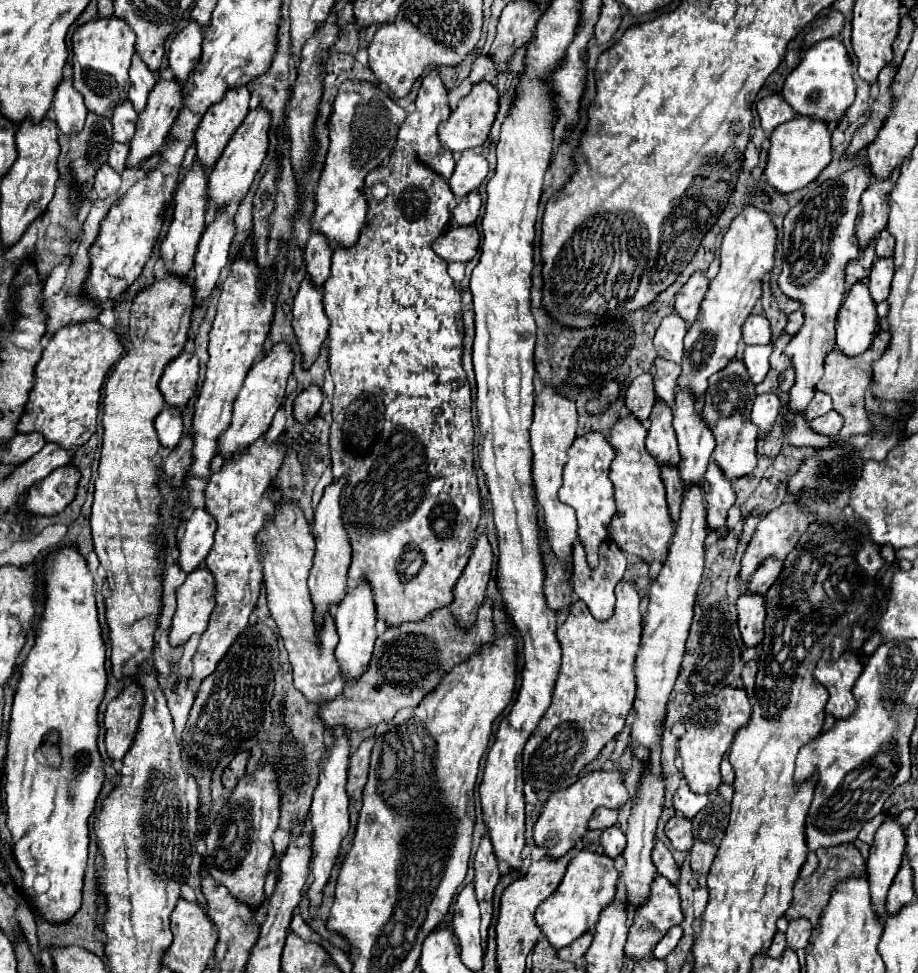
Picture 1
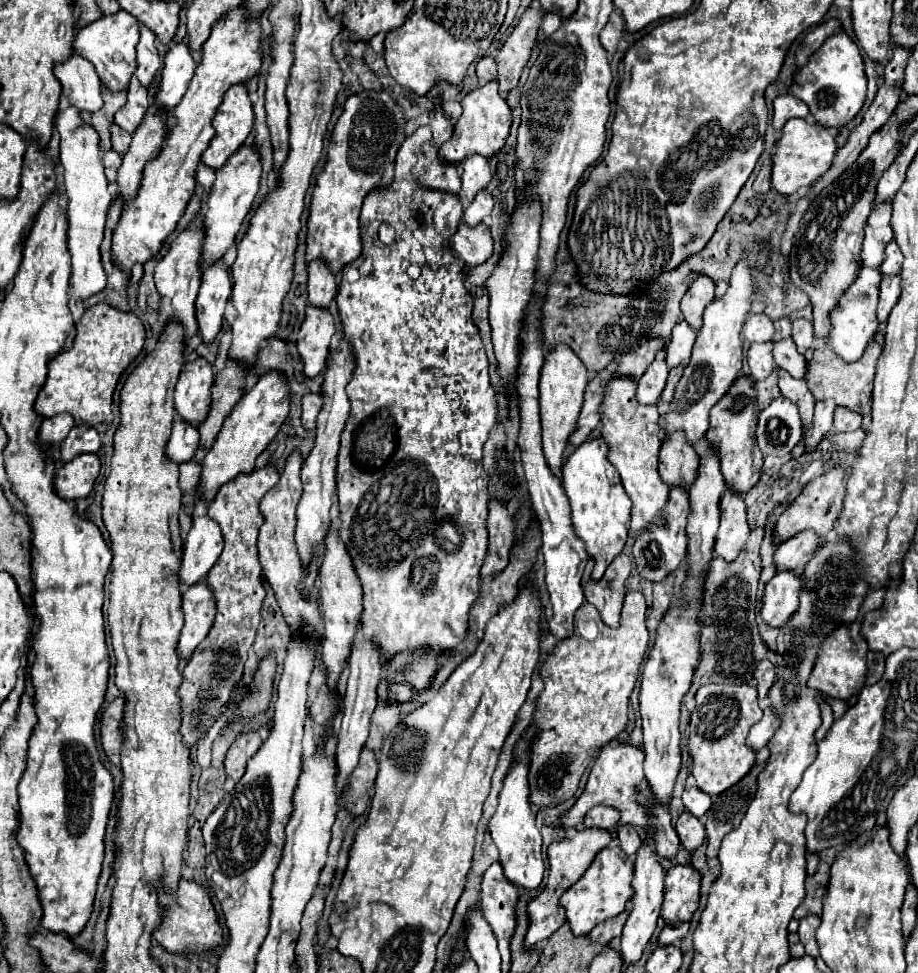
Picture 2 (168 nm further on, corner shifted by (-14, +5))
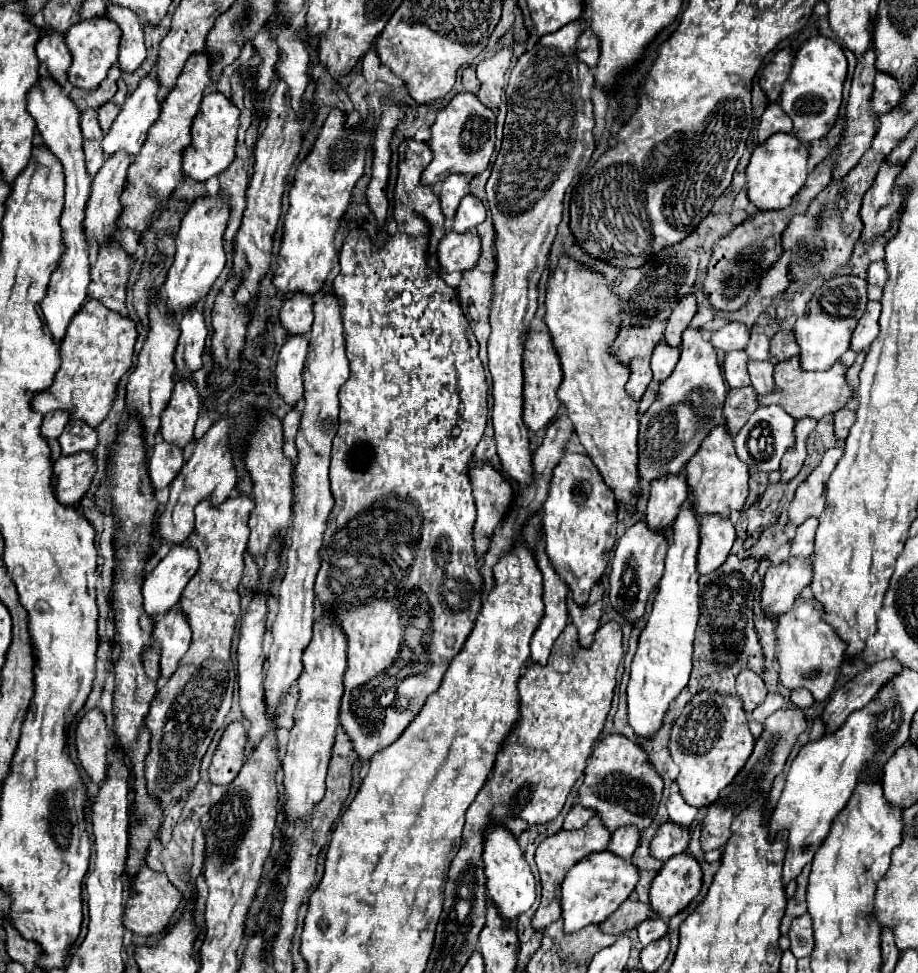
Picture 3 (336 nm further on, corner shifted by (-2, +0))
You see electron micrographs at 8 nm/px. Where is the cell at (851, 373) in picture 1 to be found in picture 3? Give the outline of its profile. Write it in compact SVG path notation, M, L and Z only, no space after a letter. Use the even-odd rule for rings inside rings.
M792 357L788 361L776 363L776 367L774 367L774 385L776 387L770 395L758 395L758 405L760 407L766 407L770 403L780 405L794 419L804 419L804 417L822 419L824 415L836 413L842 407L846 407L850 397L852 397L852 389L846 383L846 369L840 363L834 363L828 371L810 373L810 371L800 369L798 357Z

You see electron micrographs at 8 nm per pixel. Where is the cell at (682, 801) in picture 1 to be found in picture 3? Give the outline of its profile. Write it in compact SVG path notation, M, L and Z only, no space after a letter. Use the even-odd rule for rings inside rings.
M672 793L670 799L668 799L668 803L666 803L666 807L668 807L668 813L670 813L670 821L678 823L682 827L688 827L694 821L696 813L698 813L698 809L694 809L692 805L688 805L682 799L680 793Z

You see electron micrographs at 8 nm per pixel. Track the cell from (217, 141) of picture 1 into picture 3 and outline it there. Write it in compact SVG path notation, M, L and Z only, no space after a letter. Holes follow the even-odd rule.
M214 91L208 93L202 99L200 111L192 121L192 143L186 147L186 151L182 153L182 171L186 177L192 177L196 181L206 181L218 173L222 173L232 161L234 161L234 147L236 147L236 131L238 131L238 121L240 111L238 107L226 99L222 93Z

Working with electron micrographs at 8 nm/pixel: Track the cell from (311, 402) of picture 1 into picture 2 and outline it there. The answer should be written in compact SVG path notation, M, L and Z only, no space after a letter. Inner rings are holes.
M306 394L302 398L302 424L306 430L316 428L316 418L322 410L322 396L320 394Z

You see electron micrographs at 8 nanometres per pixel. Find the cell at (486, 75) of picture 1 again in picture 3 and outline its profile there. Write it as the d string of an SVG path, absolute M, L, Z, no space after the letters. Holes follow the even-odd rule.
M474 67L464 69L464 73L462 73L462 85L464 85L464 91L468 91L468 93L478 93L480 83L478 83L476 69L474 69Z

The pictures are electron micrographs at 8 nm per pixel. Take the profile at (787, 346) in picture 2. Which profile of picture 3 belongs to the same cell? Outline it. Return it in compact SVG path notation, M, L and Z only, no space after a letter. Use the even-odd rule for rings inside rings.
M752 333L752 335L750 335L750 341L748 341L748 345L746 345L744 351L748 353L750 359L758 359L758 361L768 359L768 361L772 361L772 357L770 357L770 353L768 353L768 347L770 347L770 339L768 339L766 335Z

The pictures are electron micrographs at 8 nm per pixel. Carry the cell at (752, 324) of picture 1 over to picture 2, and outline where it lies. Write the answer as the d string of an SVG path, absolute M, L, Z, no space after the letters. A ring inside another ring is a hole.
M750 314L742 328L742 336L748 342L768 342L774 338L774 332L774 322L766 314Z

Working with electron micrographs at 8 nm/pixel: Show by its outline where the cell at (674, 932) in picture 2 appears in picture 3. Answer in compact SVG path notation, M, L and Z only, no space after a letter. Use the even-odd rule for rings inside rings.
M648 919L646 923L640 923L638 927L638 939L642 945L648 945L660 937L664 937L668 931L668 927L664 925L662 919Z

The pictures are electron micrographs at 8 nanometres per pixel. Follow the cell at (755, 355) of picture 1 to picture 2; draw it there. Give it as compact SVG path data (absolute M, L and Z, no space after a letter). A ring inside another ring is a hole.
M772 342L766 344L752 344L748 350L748 364L750 374L754 380L764 380L774 370L774 356L772 356Z

